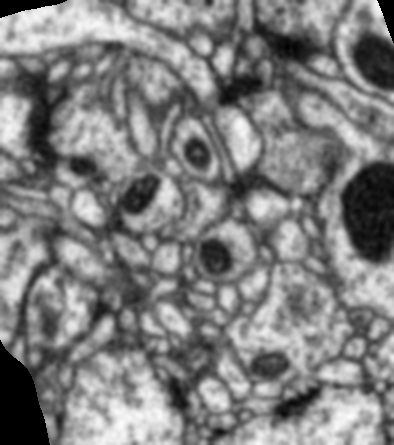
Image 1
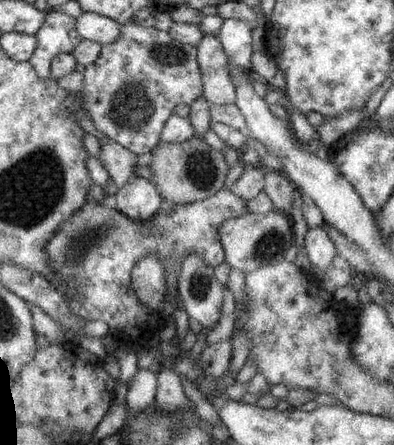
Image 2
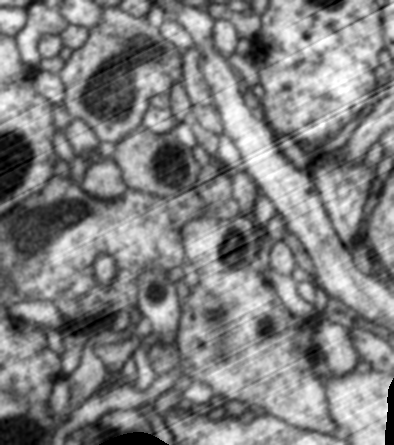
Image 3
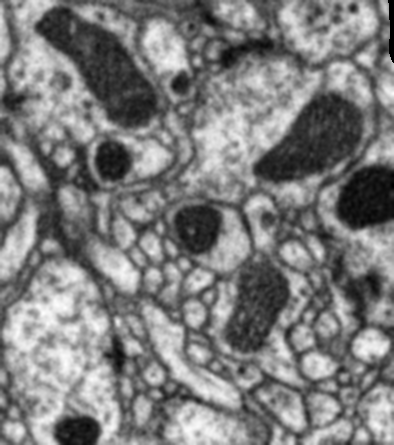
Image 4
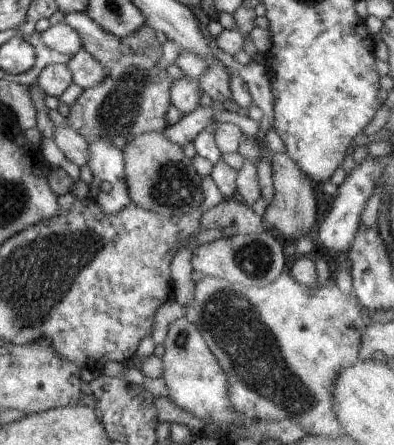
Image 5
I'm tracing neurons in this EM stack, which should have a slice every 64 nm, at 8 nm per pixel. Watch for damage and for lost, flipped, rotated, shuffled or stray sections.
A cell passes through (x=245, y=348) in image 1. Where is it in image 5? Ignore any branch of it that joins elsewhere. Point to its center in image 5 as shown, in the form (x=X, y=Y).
(x=134, y=100)

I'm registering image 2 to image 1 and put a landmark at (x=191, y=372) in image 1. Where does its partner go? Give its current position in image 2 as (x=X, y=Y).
(x=254, y=65)

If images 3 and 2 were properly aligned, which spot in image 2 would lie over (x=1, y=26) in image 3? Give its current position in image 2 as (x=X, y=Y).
(x=11, y=52)

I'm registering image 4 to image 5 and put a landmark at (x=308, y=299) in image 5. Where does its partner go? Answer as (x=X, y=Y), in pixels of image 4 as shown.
(x=58, y=128)

